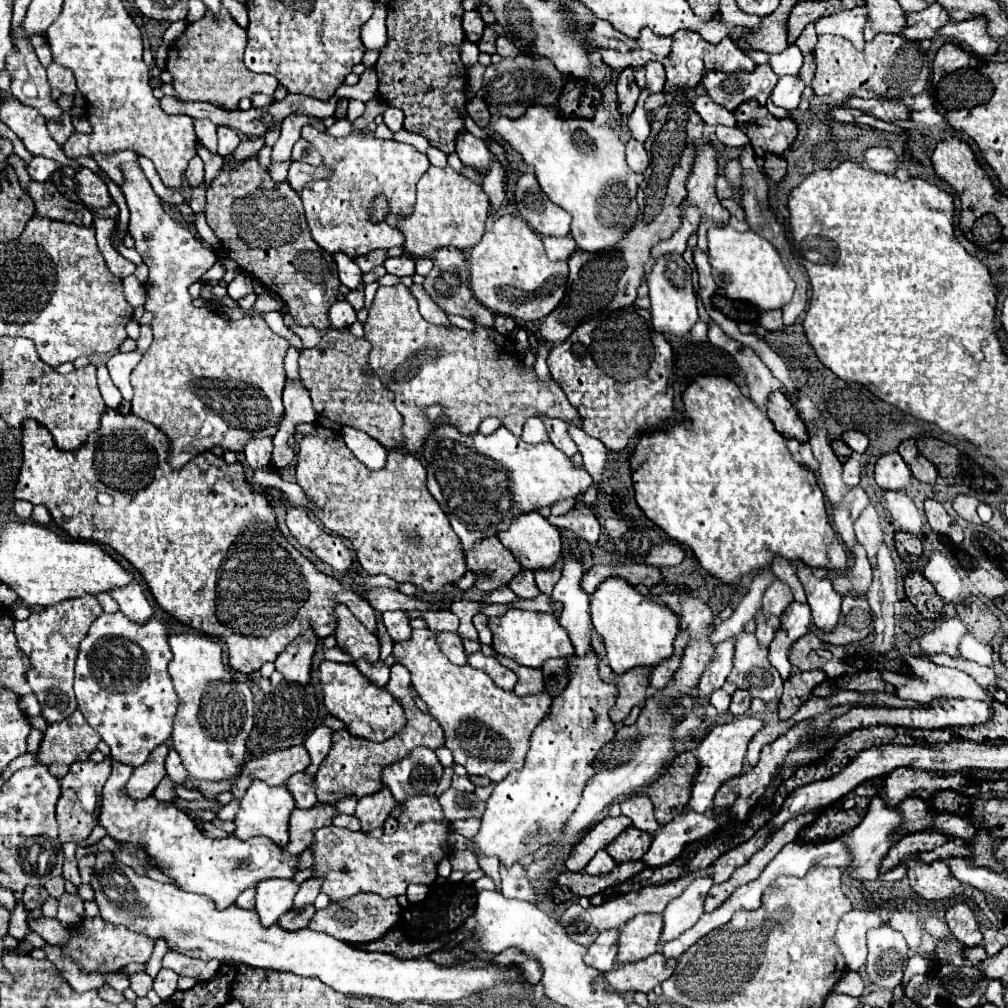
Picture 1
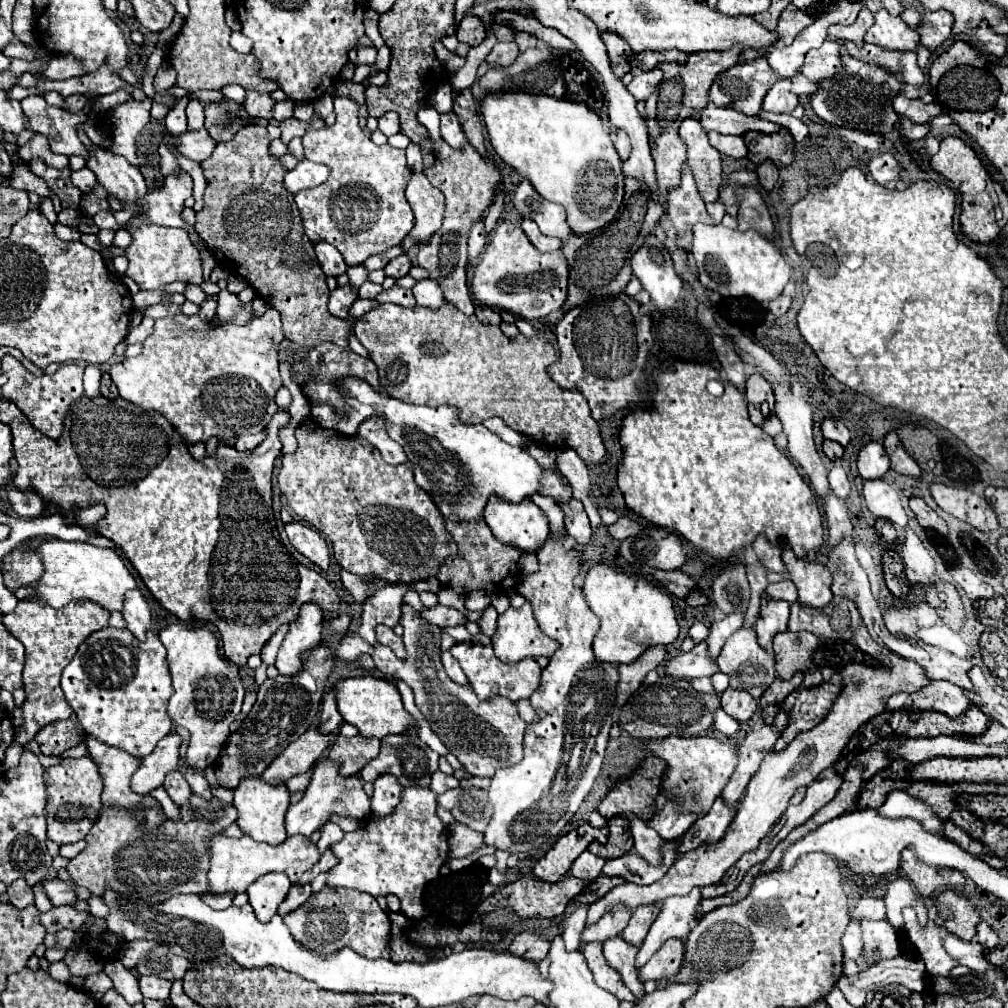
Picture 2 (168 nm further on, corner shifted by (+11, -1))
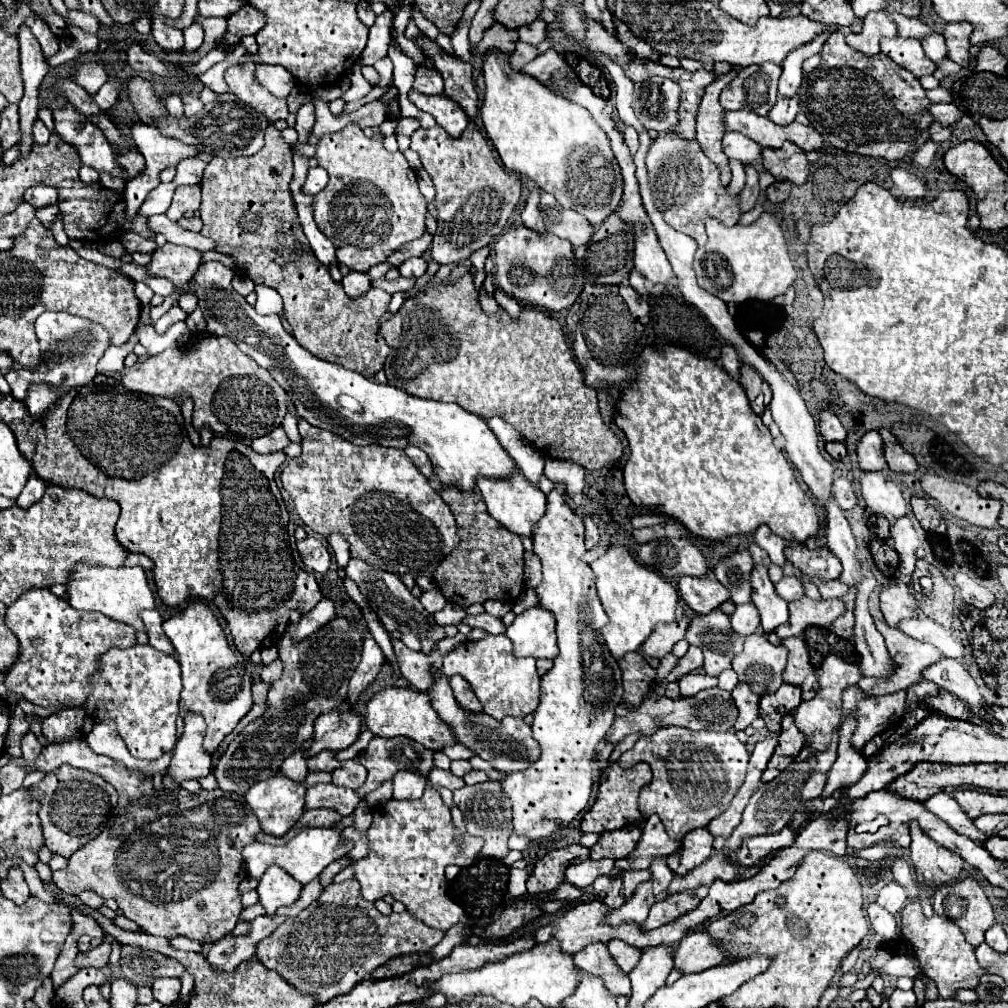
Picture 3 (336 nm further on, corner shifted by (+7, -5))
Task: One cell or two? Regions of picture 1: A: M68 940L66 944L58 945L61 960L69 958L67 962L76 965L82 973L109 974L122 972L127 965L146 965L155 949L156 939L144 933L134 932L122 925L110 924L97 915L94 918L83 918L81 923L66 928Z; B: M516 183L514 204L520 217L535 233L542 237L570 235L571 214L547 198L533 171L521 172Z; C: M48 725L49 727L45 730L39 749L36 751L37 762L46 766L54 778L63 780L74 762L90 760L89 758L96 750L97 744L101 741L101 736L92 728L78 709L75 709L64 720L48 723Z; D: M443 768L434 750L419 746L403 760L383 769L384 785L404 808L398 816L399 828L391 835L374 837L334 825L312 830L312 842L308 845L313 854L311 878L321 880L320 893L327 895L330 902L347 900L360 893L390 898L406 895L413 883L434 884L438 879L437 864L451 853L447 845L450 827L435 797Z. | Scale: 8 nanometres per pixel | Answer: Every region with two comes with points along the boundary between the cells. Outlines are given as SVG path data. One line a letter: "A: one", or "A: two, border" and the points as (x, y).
A: one
B: one
C: one
D: two, border (434, 795), (419, 795), (401, 802)

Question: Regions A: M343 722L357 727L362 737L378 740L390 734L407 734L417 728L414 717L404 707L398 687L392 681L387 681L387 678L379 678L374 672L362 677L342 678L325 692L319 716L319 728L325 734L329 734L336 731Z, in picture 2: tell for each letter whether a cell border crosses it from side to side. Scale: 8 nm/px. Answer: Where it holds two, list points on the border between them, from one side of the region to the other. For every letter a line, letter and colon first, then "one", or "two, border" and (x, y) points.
A: two, border (334, 687), (333, 691), (336, 697), (337, 710), (341, 714), (343, 721)

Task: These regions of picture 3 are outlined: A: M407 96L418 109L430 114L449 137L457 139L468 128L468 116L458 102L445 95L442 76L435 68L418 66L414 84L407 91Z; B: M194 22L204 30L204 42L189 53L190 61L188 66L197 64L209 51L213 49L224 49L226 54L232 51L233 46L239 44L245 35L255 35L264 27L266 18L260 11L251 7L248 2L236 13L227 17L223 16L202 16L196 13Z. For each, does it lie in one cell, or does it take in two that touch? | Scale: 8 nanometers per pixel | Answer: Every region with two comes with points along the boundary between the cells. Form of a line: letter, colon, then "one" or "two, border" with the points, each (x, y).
A: two, border (411, 89), (428, 95), (443, 92)
B: two, border (227, 18), (227, 33), (224, 39), (233, 45)

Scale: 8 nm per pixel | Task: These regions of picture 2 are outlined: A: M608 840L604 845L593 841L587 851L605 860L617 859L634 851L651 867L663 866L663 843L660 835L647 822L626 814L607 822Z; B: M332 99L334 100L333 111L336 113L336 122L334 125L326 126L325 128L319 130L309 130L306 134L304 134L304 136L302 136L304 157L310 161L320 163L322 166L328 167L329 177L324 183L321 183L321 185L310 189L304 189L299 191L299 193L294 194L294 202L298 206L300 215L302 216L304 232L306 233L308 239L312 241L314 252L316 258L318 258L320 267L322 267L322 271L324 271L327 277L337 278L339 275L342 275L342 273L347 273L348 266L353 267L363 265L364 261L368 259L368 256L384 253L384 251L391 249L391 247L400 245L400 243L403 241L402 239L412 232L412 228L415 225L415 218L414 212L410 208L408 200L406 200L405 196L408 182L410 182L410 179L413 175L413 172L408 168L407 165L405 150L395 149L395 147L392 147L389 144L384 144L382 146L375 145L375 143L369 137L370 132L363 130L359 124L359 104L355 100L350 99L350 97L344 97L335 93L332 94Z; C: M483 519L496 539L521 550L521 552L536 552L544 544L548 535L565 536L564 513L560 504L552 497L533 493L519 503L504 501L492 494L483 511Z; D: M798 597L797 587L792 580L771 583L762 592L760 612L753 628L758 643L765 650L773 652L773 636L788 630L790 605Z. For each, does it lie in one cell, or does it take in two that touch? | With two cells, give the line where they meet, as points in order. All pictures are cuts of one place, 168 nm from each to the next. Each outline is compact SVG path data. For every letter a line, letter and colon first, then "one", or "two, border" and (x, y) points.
A: two, border (624, 817), (630, 824), (633, 850)
B: two, border (313, 244), (321, 240), (329, 242), (348, 265)
C: two, border (529, 497), (546, 517), (550, 531)
D: two, border (764, 592), (772, 598), (786, 600), (790, 604)

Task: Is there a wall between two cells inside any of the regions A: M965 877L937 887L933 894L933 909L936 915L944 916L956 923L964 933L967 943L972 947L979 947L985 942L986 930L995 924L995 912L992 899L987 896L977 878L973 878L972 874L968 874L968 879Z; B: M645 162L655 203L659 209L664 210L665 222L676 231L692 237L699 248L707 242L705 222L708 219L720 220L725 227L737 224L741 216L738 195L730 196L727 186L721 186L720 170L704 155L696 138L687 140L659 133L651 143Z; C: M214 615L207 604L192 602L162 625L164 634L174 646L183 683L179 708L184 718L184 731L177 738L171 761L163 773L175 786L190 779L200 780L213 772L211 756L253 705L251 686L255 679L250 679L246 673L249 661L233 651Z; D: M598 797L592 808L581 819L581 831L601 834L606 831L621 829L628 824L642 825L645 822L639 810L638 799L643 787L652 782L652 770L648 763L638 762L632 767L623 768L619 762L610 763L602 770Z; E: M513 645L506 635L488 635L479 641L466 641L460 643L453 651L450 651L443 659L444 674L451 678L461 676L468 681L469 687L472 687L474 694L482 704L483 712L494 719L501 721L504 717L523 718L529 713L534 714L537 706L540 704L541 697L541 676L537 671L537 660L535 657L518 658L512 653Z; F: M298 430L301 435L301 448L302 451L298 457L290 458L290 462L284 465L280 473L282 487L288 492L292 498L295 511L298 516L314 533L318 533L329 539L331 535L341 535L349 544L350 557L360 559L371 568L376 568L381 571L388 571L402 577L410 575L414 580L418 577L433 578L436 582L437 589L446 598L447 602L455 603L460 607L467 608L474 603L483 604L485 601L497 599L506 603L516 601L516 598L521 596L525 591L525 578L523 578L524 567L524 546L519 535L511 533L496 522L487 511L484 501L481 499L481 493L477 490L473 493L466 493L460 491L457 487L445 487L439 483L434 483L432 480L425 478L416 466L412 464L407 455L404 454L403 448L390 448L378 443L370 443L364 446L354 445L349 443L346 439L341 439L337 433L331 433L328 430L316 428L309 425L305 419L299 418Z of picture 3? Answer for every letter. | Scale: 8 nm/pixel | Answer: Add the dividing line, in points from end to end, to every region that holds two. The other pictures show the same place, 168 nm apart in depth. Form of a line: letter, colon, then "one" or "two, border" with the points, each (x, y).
A: one
B: one
C: two, border (183, 715), (189, 711), (201, 716), (206, 727), (201, 746), (211, 755)
D: one
E: one
F: two, border (436, 483), (434, 487), (453, 516), (458, 541), (437, 565), (433, 577)

